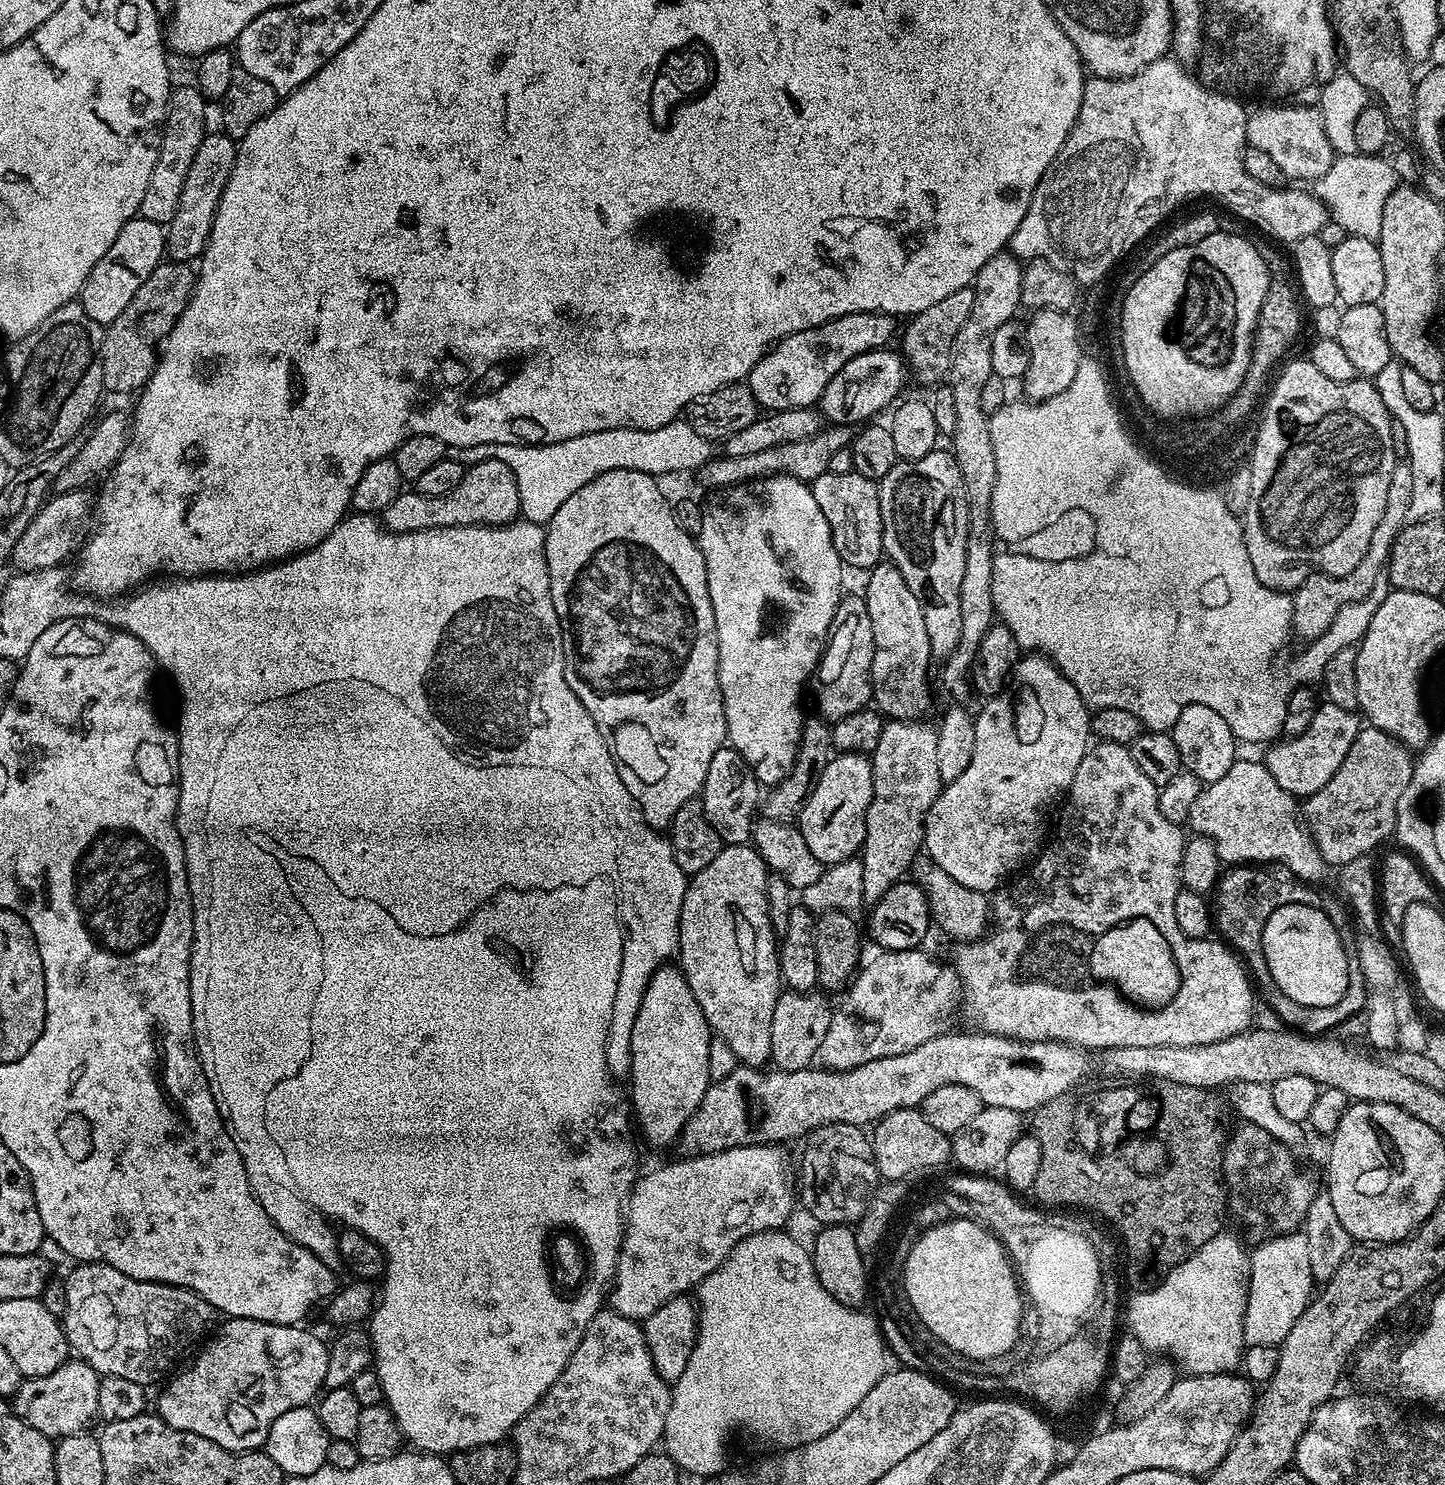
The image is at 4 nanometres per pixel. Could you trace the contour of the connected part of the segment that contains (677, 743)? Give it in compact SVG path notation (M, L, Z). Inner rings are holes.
M619 468L602 473L574 494L570 494L570 498L566 498L562 506L558 506L554 518L546 525L544 549L550 574L550 594L562 630L566 682L570 690L578 694L578 702L586 706L590 718L594 718L606 746L612 751L618 774L622 782L626 782L626 790L630 790L634 802L640 807L644 821L652 828L664 830L671 825L674 814L678 814L678 810L686 806L686 802L701 795L706 782L706 770L710 770L710 758L714 758L714 754L718 754L718 750L725 747L728 723L724 713L724 699L720 693L716 619L710 602L704 555L694 537L686 534L682 526L678 526L673 505L668 505L663 490L656 484L659 484L657 477L633 468Z

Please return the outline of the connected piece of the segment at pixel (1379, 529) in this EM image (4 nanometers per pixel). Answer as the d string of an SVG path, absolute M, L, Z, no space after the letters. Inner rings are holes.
M1398 462L1394 466L1394 474L1390 474L1390 491L1386 494L1386 511L1382 519L1374 529L1370 538L1370 550L1366 550L1366 558L1350 570L1345 576L1327 576L1316 572L1306 582L1302 582L1299 588L1295 589L1292 599L1292 623L1291 631L1297 632L1302 641L1311 642L1326 635L1331 630L1336 616L1344 606L1359 600L1366 600L1374 586L1374 580L1379 574L1385 571L1388 555L1396 541L1396 535L1409 523L1408 511L1410 510L1410 494L1414 494L1414 478L1407 462Z

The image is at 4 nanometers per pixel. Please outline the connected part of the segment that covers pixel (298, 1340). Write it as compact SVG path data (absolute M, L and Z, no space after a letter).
M237 1316L223 1322L225 1324L217 1330L216 1337L197 1354L196 1361L165 1386L158 1415L170 1426L198 1434L231 1452L260 1450L264 1447L270 1426L274 1426L286 1410L317 1399L324 1388L329 1345L323 1344L314 1333L307 1332L304 1326L271 1324Z

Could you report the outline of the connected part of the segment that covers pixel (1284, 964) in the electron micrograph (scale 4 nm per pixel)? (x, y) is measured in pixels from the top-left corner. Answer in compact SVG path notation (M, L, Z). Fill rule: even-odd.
M1287 904L1278 906L1270 918L1266 918L1266 930L1262 930L1262 950L1266 954L1268 972L1274 978L1278 990L1286 994L1294 1002L1302 1006L1334 1006L1342 994L1346 994L1347 982L1347 955L1343 944L1339 940L1339 930L1332 924L1332 916L1315 908L1312 904Z

